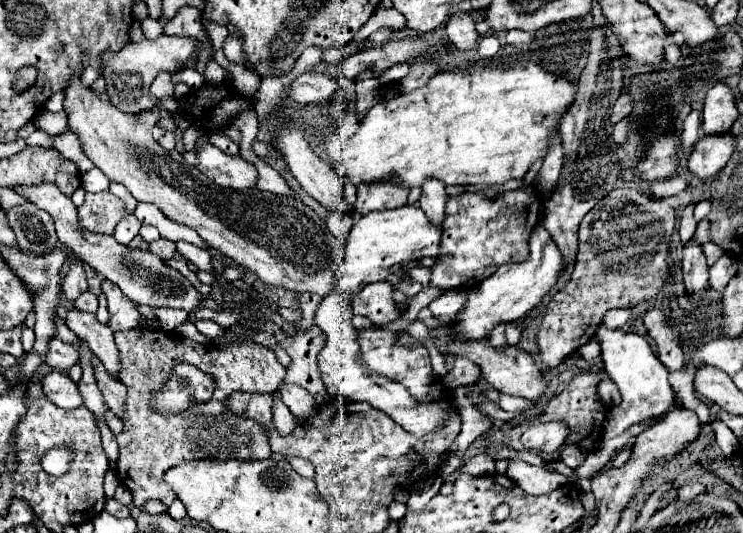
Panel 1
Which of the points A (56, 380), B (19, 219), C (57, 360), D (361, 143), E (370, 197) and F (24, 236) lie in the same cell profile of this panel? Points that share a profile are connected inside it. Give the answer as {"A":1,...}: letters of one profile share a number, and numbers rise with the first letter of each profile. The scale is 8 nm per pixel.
{"A":1,"B":2,"C":3,"D":4,"E":5,"F":2}

